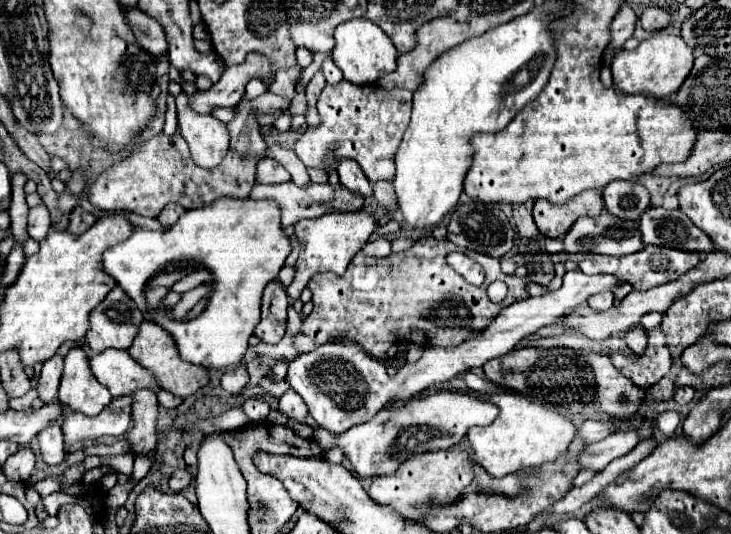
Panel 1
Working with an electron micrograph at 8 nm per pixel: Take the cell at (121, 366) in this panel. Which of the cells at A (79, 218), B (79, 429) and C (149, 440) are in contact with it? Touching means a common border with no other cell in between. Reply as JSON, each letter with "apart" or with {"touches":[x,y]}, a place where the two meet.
{"A":"apart","B":{"touches":[121,396]},"C":{"touches":[142,388]}}

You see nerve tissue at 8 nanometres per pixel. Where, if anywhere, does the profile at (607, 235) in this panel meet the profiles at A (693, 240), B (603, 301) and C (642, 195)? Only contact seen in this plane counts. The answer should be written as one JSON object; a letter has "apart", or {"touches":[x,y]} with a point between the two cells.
{"A":{"touches":[640,234]},"B":"apart","C":{"touches":[620,218]}}

